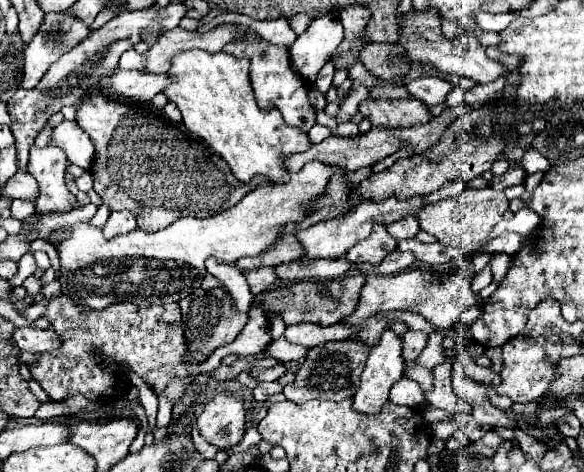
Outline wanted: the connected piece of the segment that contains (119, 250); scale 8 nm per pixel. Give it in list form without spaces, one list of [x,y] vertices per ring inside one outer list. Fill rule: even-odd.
[[[309,161],[307,165],[303,165],[301,171],[293,173],[287,183],[255,187],[235,207],[219,215],[205,219],[181,217],[169,227],[155,233],[135,229],[127,235],[107,239],[101,227],[95,227],[87,221],[75,223],[69,229],[53,231],[47,241],[59,253],[61,269],[57,281],[61,283],[61,293],[77,305],[87,305],[87,299],[91,299],[93,311],[123,301],[139,307],[171,301],[179,303],[201,285],[207,273],[203,265],[207,257],[235,263],[235,259],[239,257],[259,255],[275,243],[275,237],[285,223],[303,221],[303,205],[325,191],[325,185],[333,173],[343,171],[323,165],[319,161]],[[59,233],[65,233],[67,237],[63,237],[61,241],[53,241],[51,237]]]

